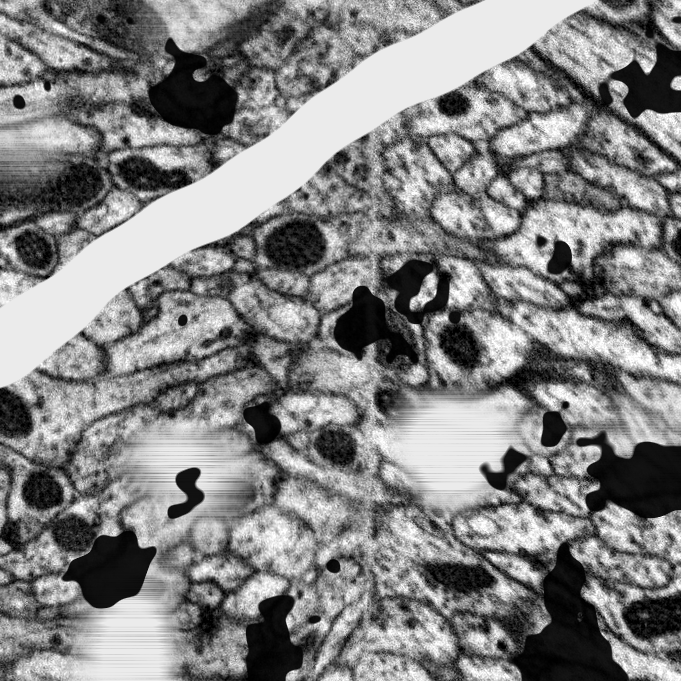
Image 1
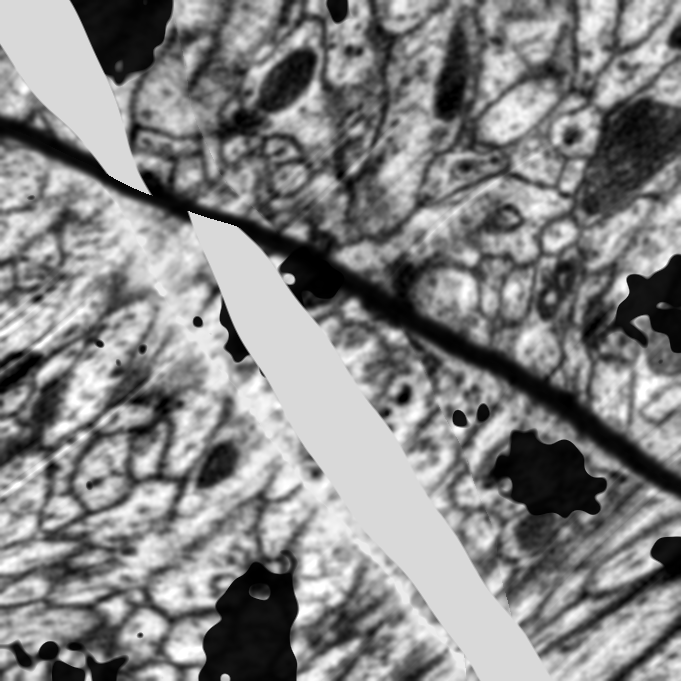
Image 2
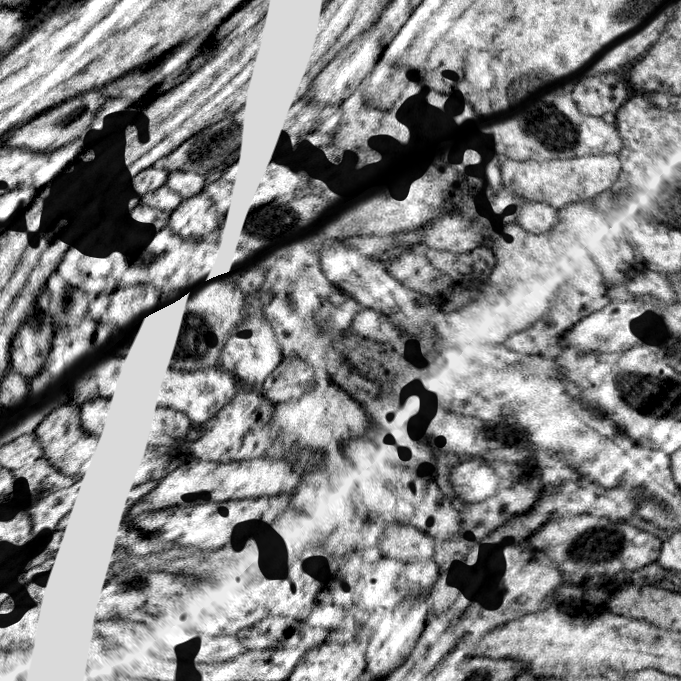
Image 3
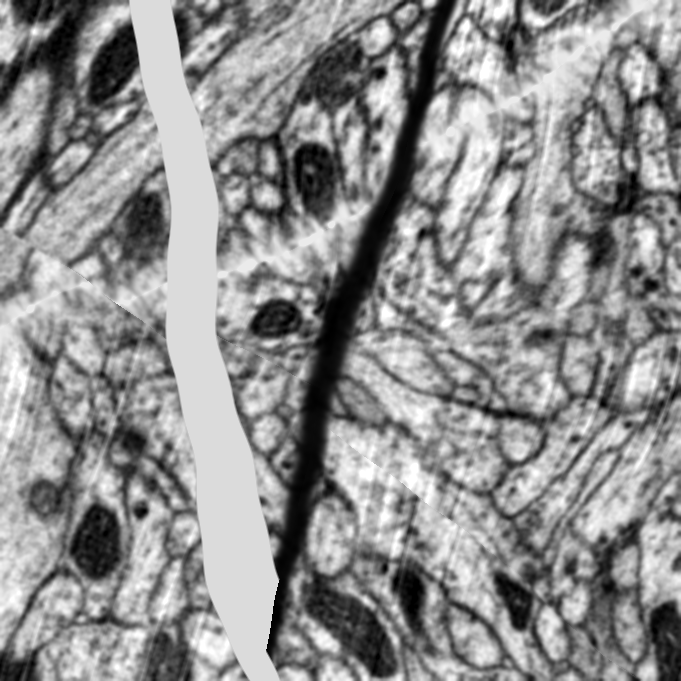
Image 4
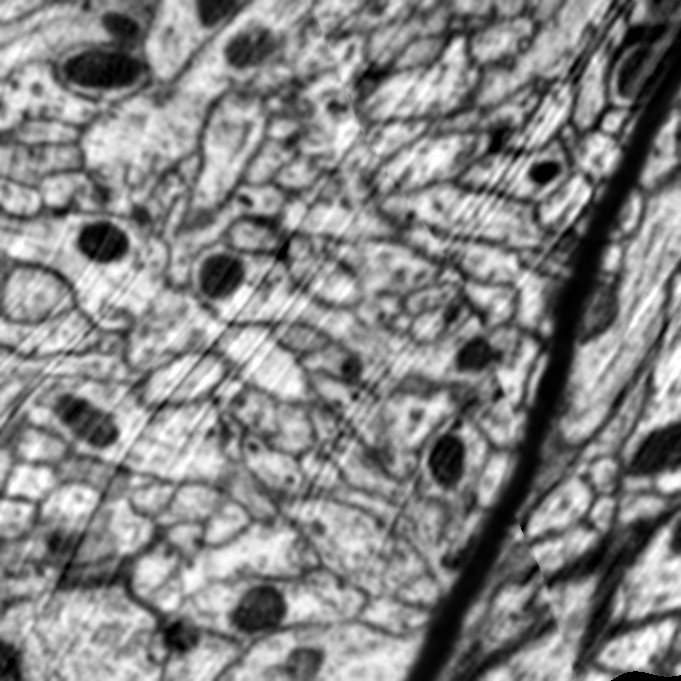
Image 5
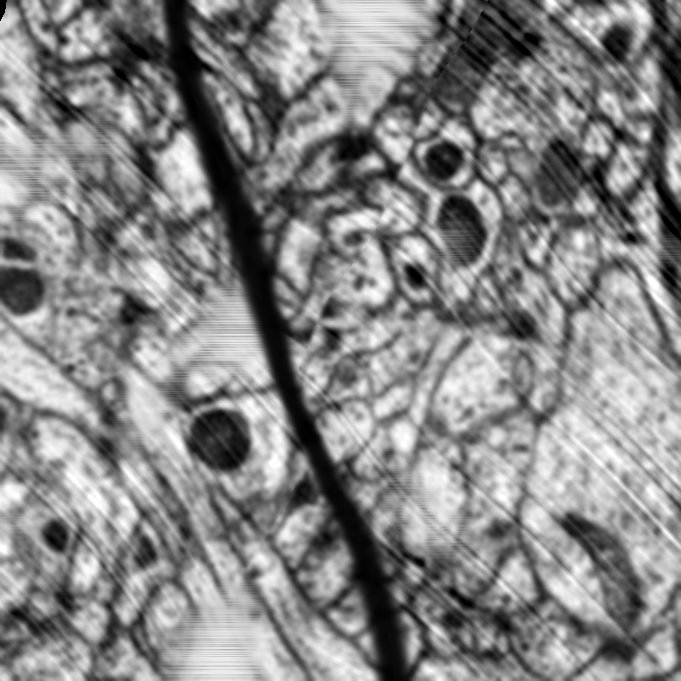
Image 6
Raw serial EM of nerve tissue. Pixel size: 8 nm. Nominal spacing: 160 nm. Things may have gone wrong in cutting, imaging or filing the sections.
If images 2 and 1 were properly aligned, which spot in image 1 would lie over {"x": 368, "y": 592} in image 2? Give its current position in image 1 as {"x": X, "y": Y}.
{"x": 561, "y": 200}

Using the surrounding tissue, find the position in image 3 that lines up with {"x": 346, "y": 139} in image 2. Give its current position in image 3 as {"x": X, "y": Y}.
{"x": 552, "y": 456}

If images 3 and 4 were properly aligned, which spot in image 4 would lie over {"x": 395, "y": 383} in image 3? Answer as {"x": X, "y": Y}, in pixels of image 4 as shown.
{"x": 383, "y": 411}

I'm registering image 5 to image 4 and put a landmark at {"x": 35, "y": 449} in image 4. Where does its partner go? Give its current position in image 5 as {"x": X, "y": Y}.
{"x": 345, "y": 665}

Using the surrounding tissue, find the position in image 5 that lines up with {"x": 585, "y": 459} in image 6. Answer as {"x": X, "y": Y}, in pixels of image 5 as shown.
{"x": 366, "y": 664}

